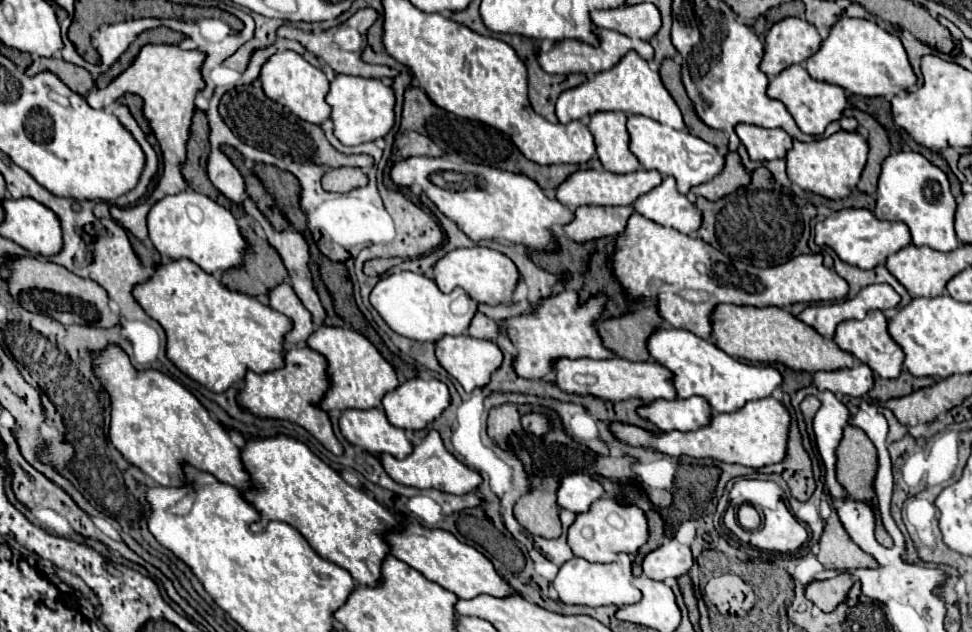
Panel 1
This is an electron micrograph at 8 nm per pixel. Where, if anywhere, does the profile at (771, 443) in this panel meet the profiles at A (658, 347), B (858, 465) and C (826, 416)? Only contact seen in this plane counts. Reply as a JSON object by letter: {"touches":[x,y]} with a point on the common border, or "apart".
{"A":{"touches":[744,405]},"B":"apart","C":"apart"}

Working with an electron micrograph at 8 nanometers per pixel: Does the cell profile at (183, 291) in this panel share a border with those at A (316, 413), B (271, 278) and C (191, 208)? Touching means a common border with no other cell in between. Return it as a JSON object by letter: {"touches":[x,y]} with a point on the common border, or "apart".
{"A":{"touches":[267,371]},"B":{"touches":[239,291]},"C":{"touches":[196,265]}}

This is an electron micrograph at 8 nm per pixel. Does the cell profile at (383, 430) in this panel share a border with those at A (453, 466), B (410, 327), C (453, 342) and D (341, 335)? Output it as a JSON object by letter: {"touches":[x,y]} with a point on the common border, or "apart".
{"A":{"touches":[397,457]},"B":"apart","C":"apart","D":{"touches":[362,409]}}

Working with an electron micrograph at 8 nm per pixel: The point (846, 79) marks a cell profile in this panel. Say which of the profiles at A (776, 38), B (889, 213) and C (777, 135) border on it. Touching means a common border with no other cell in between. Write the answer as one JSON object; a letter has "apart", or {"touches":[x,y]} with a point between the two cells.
{"A":{"touches":[816,52]},"B":"apart","C":"apart"}

